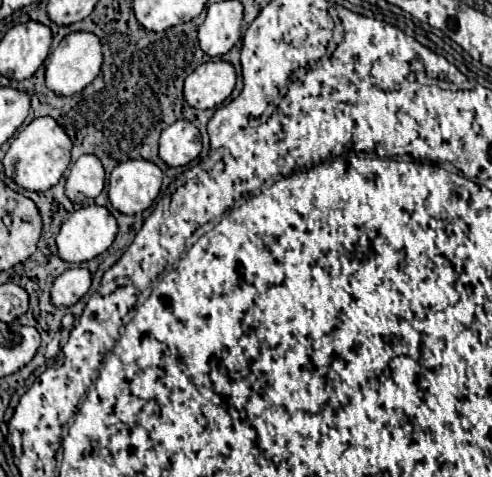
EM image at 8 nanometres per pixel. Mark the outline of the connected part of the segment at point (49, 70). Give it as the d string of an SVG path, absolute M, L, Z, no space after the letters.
M72 33L60 41L60 45L46 59L46 87L58 97L72 97L90 85L102 65L102 45L100 39L92 33Z

